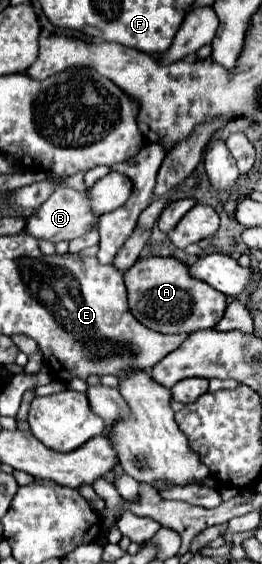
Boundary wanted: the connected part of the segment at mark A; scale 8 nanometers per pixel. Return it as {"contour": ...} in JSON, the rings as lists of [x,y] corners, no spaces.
{"contour":[[[140,258],[124,272],[124,282],[128,290],[130,314],[146,328],[162,334],[190,334],[202,328],[214,328],[228,304],[222,292],[206,286],[206,282],[190,278],[190,274],[186,274],[186,264],[176,258]]]}

